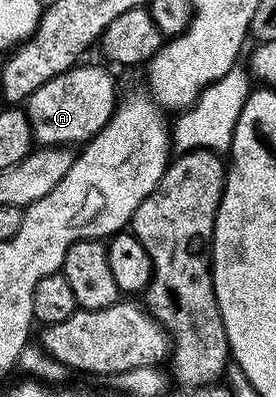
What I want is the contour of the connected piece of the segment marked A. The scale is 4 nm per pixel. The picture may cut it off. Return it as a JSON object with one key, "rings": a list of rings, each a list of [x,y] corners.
{"rings":[[[78,64],[73,69],[47,80],[24,103],[25,115],[33,129],[33,141],[42,147],[76,147],[90,142],[111,120],[119,105],[113,78],[101,66]]]}

